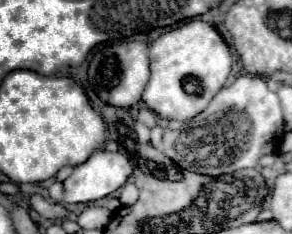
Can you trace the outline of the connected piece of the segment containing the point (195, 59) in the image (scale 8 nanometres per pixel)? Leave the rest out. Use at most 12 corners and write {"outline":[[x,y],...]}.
{"outline":[[189,21],[149,45],[143,101],[189,121],[231,73],[217,29]]}

